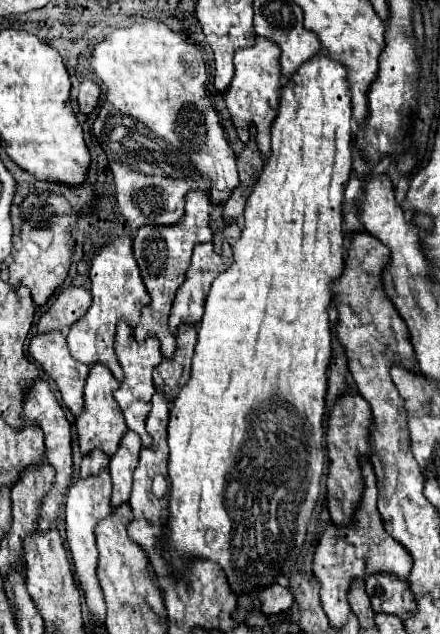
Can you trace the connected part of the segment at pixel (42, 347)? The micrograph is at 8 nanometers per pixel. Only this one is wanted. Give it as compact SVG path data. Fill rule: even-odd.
M51 331L31 339L29 355L57 383L65 407L77 417L83 409L83 385L89 375L89 365L77 363L69 355L63 331Z

